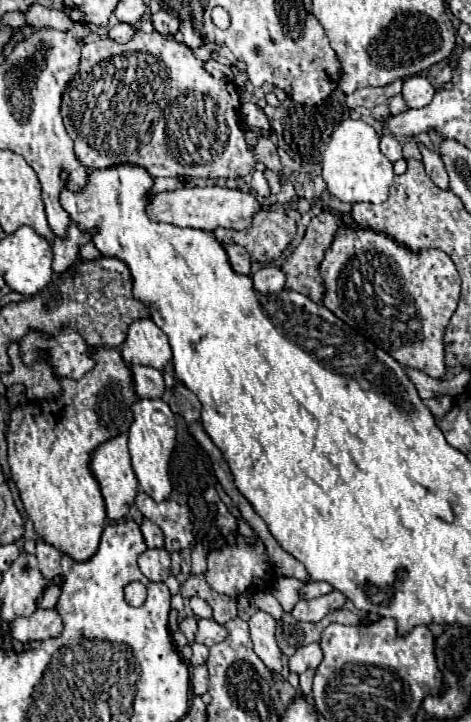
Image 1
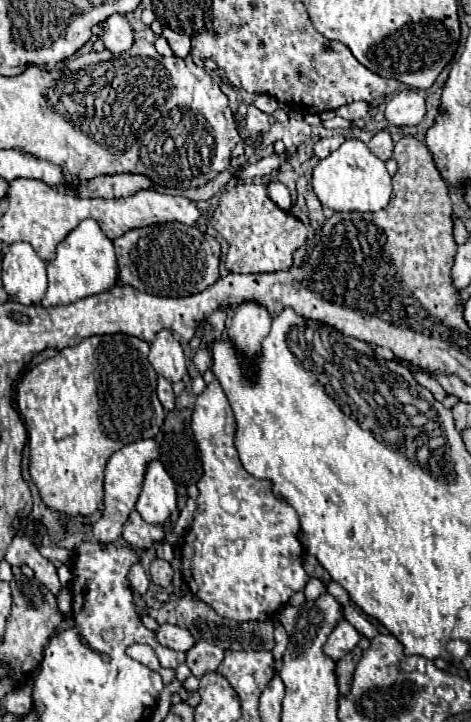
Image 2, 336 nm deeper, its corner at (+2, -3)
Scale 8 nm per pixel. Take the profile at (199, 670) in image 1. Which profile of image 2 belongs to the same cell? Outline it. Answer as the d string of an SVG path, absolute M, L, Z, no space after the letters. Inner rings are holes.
M197 641L189 651L187 651L187 667L195 677L203 677L207 671L215 671L217 665L223 659L223 651L215 645L209 645L205 641Z

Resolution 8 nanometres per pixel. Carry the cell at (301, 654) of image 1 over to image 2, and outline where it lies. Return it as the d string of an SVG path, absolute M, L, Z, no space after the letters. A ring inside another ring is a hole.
M341 619L337 623L337 627L333 629L333 633L329 635L327 643L325 643L325 653L333 659L339 661L341 657L345 657L353 647L357 647L361 639L361 633L345 619Z

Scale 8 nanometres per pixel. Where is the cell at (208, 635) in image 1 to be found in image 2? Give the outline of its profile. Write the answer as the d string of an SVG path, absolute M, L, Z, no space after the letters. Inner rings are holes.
M169 623L159 625L159 629L155 631L155 639L165 647L175 649L175 651L183 651L183 653L195 645L195 639L191 637L189 631L175 627L175 625L169 625Z

